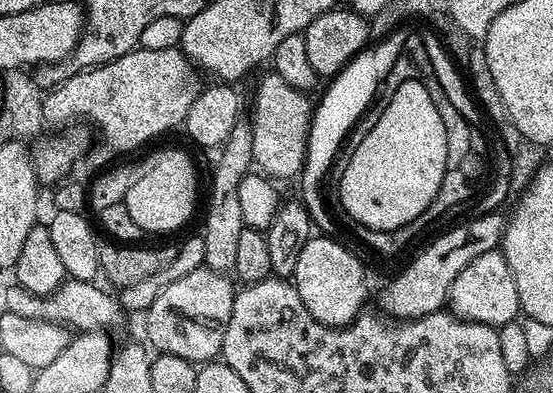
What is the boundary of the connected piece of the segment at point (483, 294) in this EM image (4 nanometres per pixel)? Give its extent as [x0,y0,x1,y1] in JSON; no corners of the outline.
[449,250,520,329]

